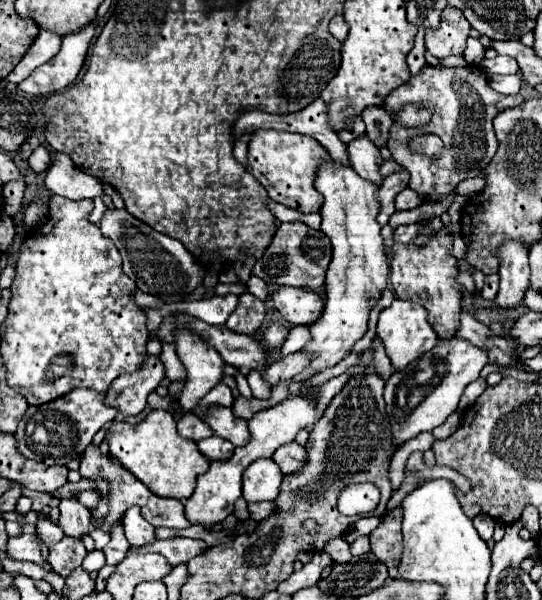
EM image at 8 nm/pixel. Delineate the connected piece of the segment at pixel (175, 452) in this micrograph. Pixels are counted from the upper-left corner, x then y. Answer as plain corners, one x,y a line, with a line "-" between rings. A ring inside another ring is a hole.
154,409
146,421
136,425
114,423
106,433
110,443
110,455
118,459
130,473
136,475
158,497
188,499
196,487
196,477
208,471
210,461
200,453
194,441
184,439
176,431
176,419
170,411

